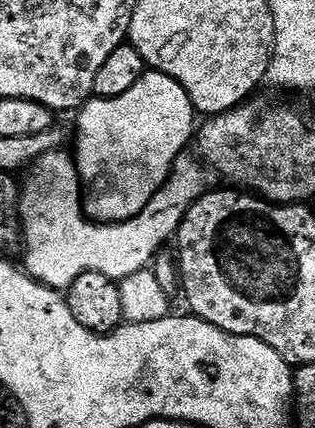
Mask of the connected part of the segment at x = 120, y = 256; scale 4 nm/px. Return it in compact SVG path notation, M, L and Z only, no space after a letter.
M55 151L39 157L29 166L25 174L26 185L24 181L20 189L20 229L24 234L24 249L26 245L25 272L34 280L59 291L69 289L71 283L85 273L108 275L120 283L122 315L129 324L152 323L171 316L171 294L160 287L160 279L156 279L153 268L147 266L163 252L162 244L177 234L190 206L207 192L203 166L191 157L186 155L174 162L162 190L150 200L144 211L140 211L140 215L117 223L88 220L82 208L78 166L71 154L69 157L66 151Z

